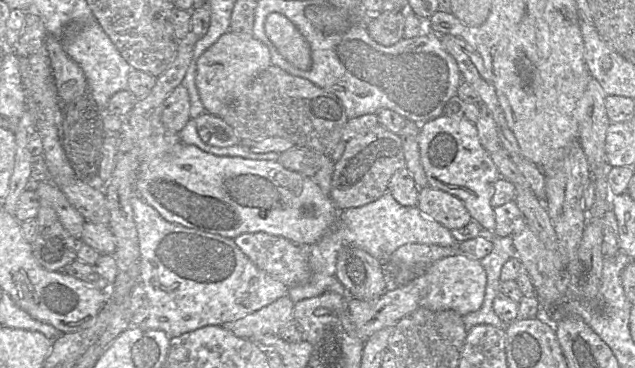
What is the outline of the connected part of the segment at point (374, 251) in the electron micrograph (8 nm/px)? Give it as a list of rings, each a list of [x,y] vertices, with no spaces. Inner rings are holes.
[[[387,191],[379,199],[362,207],[349,208],[340,212],[341,225],[345,226],[347,246],[355,245],[381,262],[389,262],[390,256],[406,244],[429,244],[458,247],[459,242],[450,230],[438,223],[418,206],[406,207],[398,203]]]

